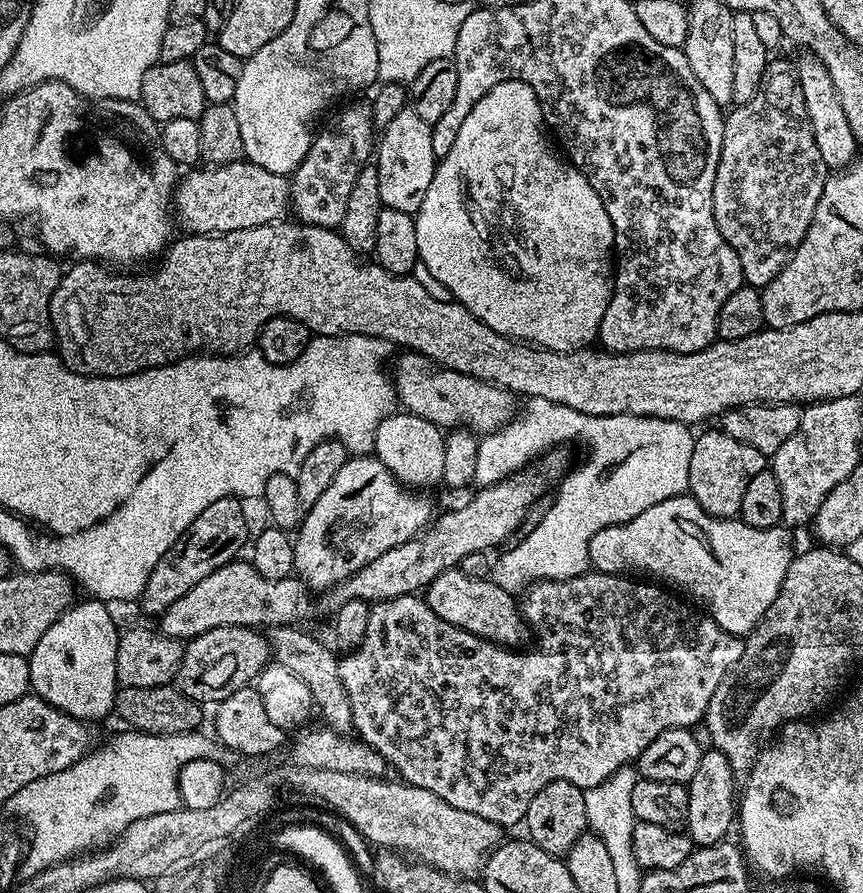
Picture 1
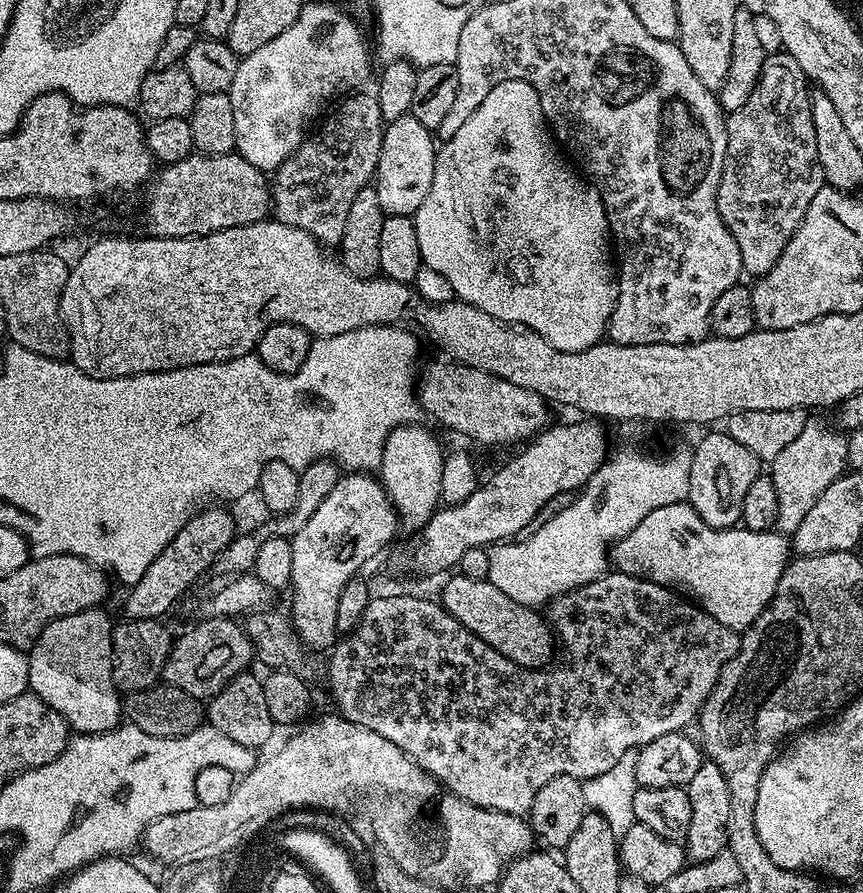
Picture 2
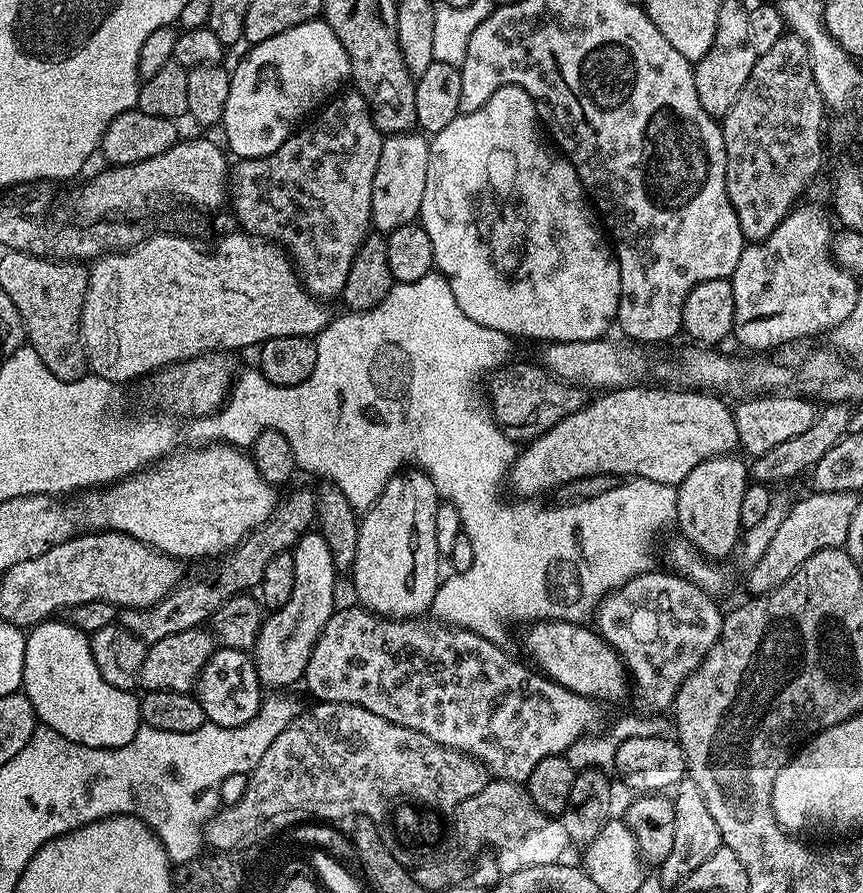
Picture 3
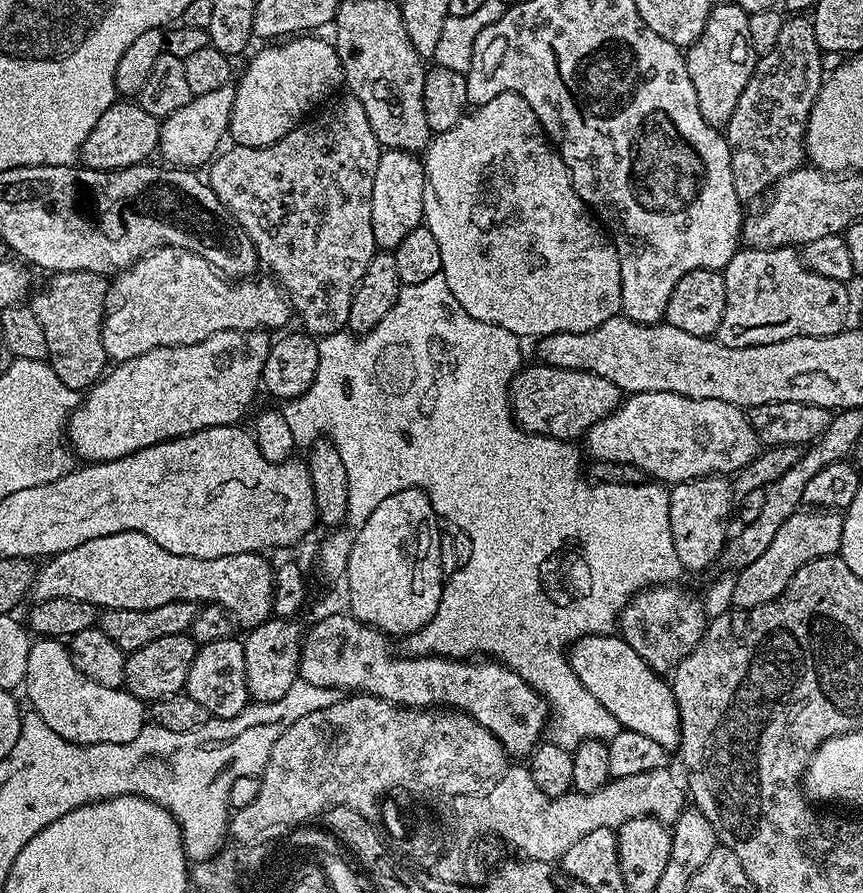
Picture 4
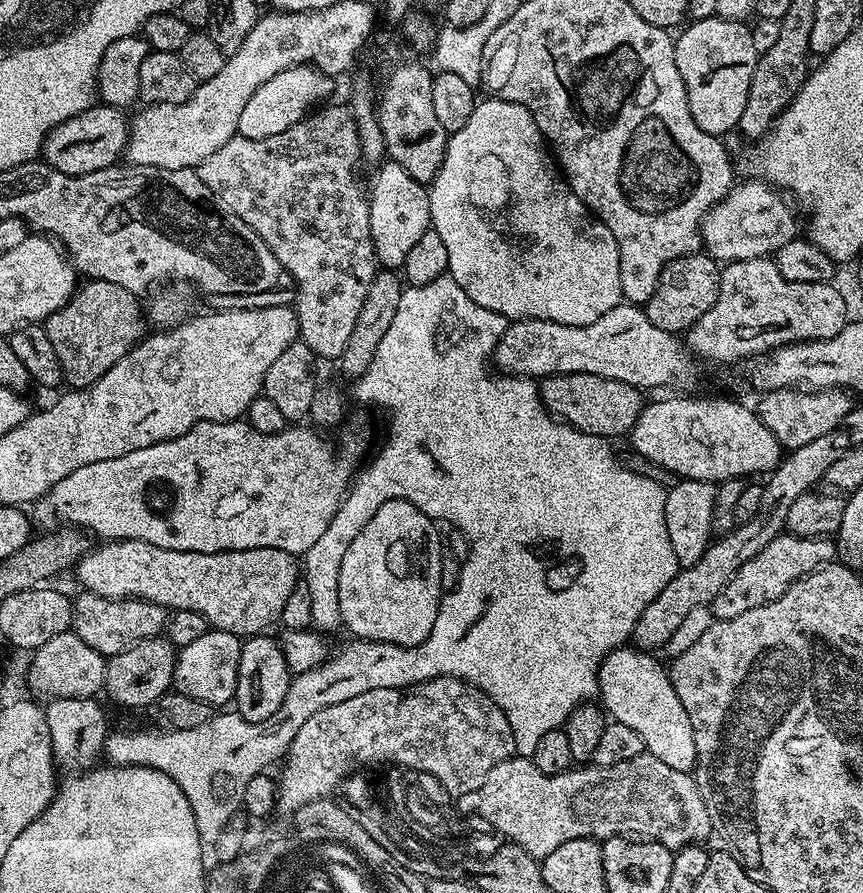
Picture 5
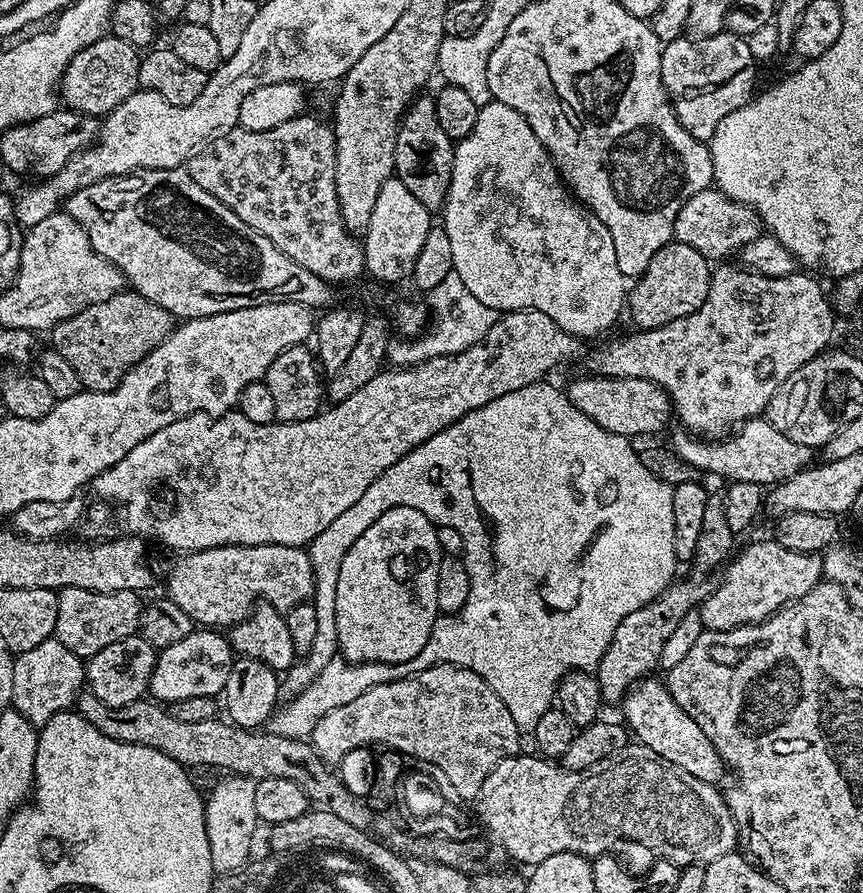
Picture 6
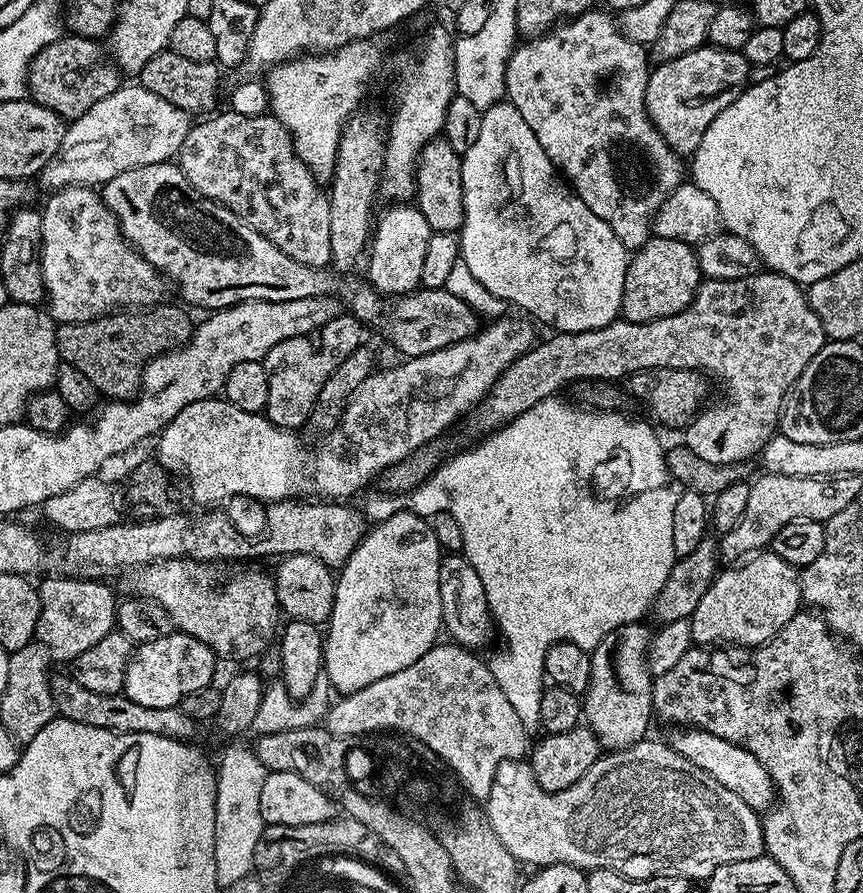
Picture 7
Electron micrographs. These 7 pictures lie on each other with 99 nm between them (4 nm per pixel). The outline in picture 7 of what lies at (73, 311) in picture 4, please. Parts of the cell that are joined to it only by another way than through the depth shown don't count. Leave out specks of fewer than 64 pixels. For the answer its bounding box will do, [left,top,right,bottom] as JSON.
[56,303,194,402]

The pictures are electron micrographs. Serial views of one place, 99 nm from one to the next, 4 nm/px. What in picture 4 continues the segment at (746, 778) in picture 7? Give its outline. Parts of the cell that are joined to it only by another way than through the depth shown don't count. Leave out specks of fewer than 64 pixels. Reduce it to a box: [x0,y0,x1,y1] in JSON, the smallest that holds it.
[570,634,680,750]

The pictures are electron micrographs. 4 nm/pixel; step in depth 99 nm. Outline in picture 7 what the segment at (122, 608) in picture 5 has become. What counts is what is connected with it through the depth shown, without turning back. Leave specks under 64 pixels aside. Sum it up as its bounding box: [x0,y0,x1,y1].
[35,576,118,662]

